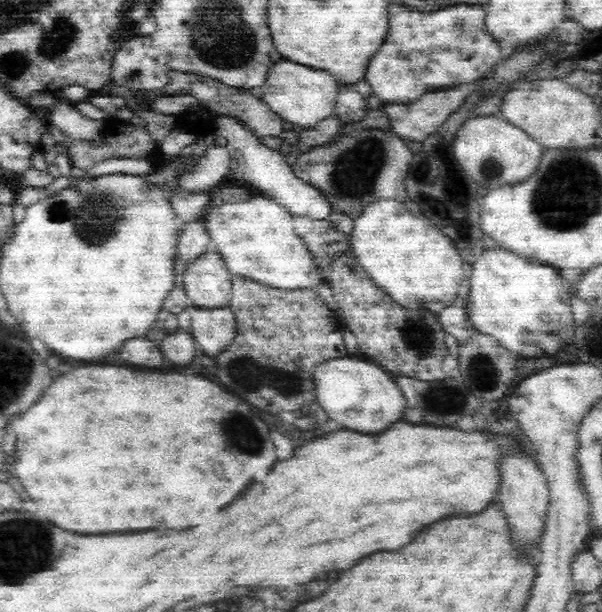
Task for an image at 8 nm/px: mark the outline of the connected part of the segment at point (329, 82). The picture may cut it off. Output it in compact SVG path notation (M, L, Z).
M284 59L284 62L276 62L268 68L262 85L266 88L263 101L284 120L304 128L331 115L339 92L338 85L339 82L328 71Z

